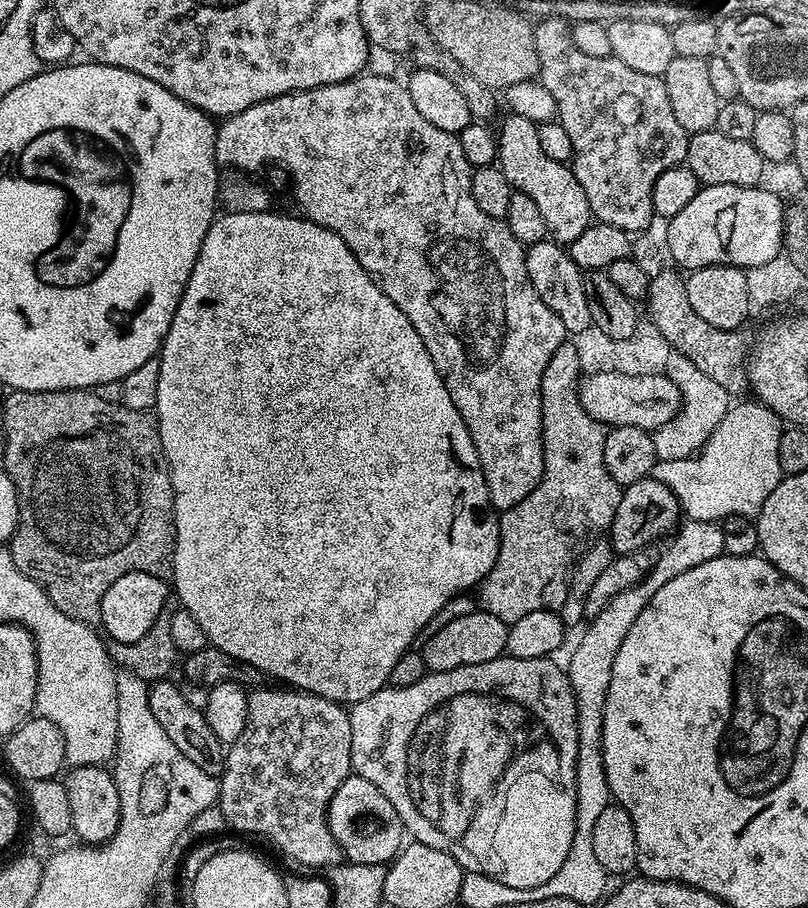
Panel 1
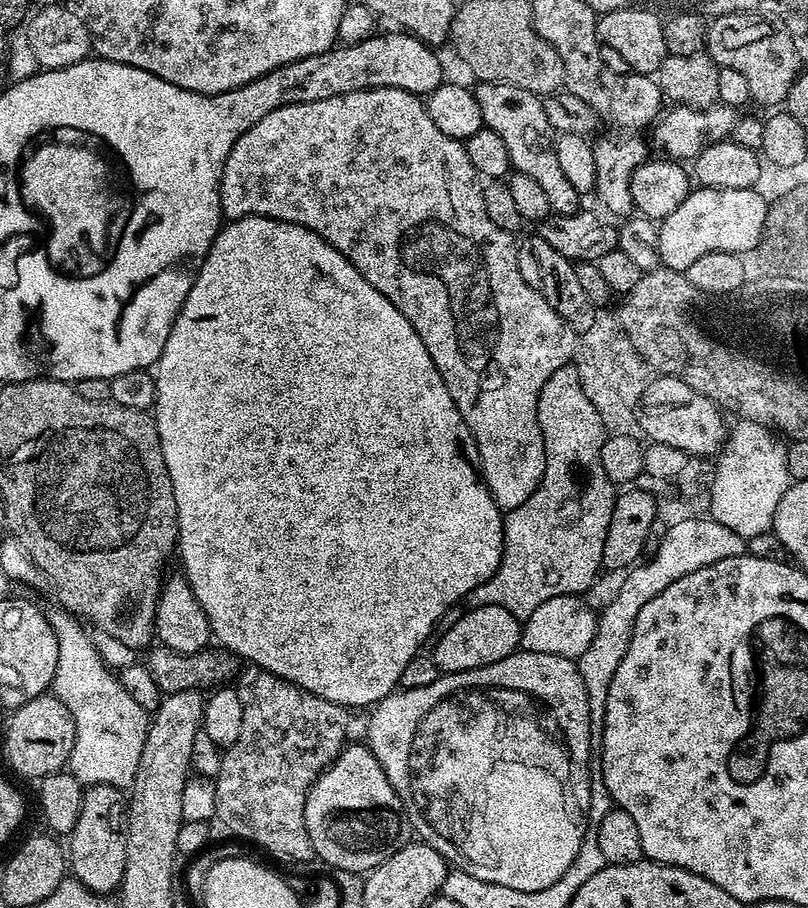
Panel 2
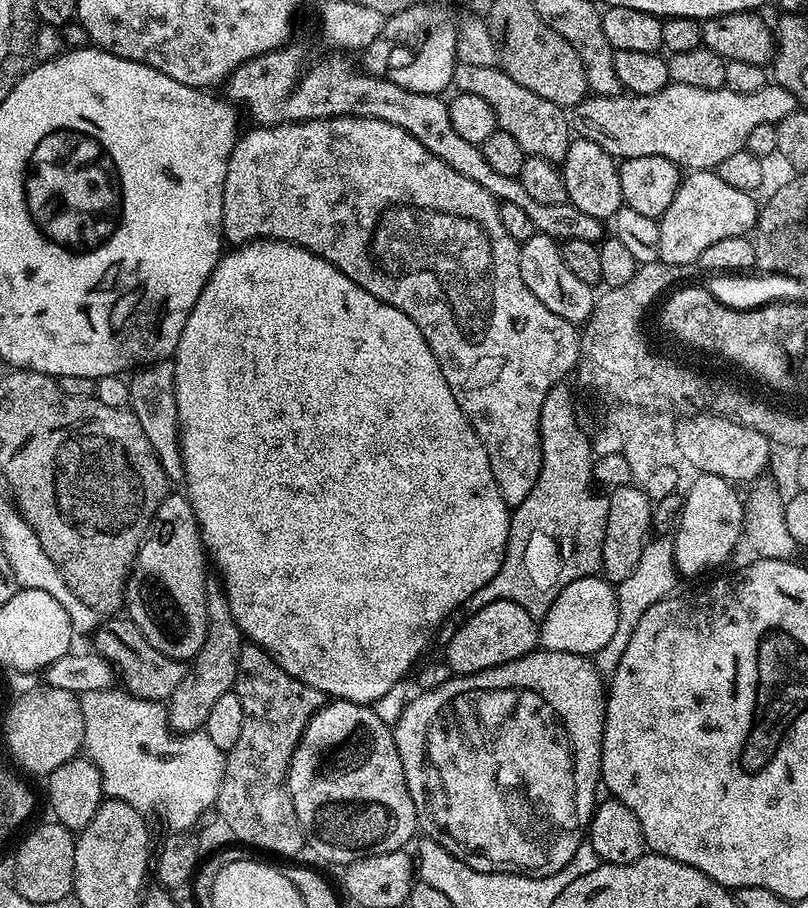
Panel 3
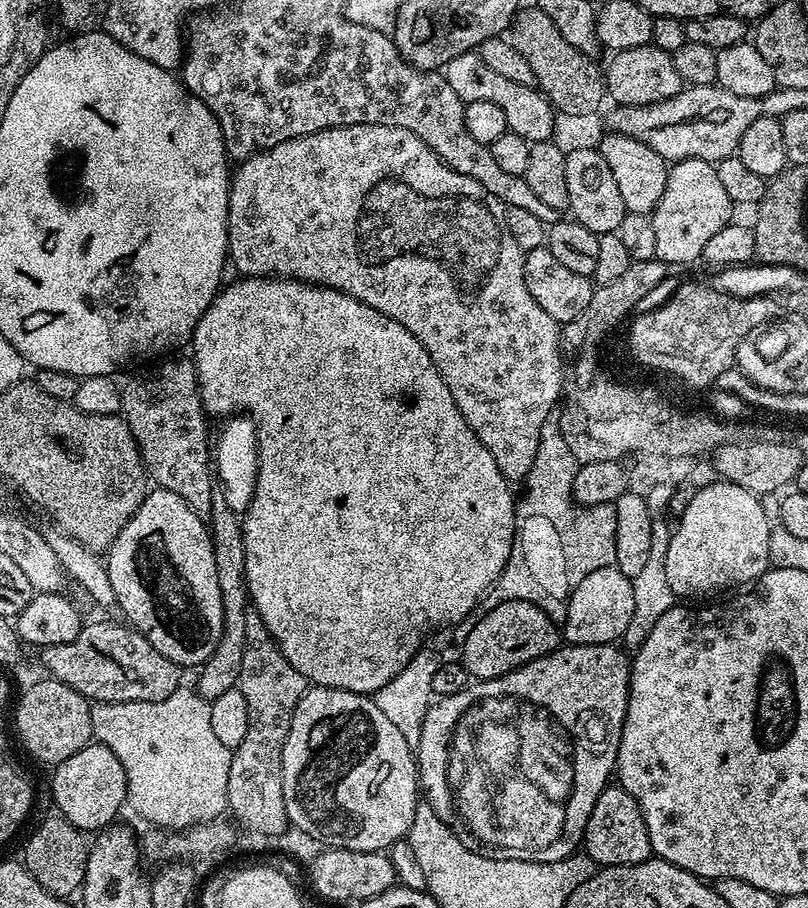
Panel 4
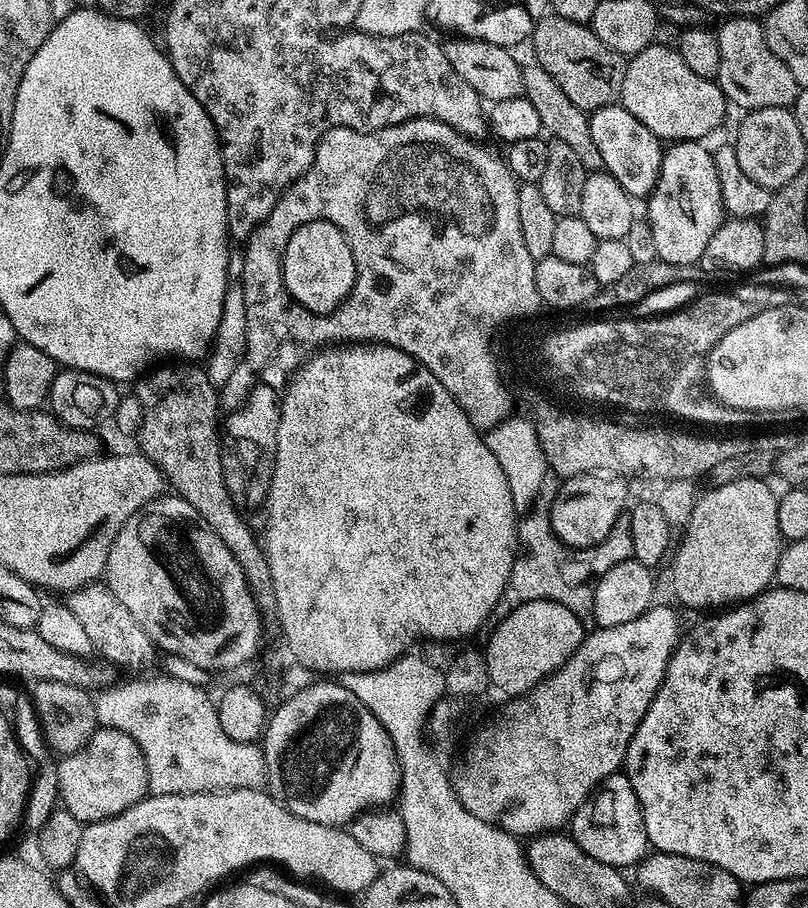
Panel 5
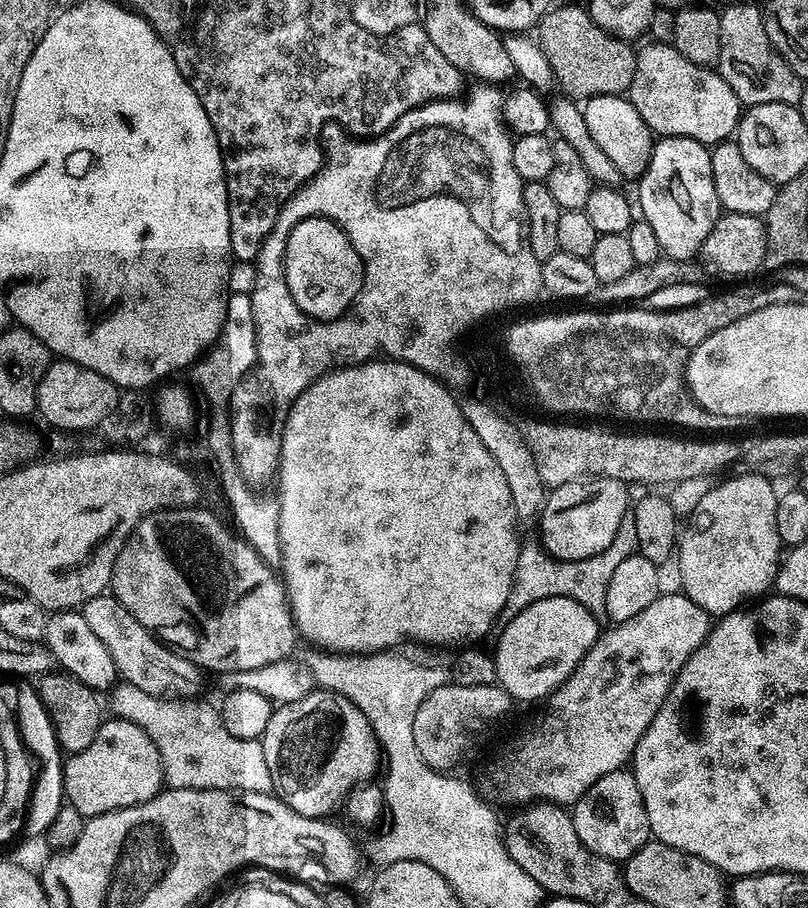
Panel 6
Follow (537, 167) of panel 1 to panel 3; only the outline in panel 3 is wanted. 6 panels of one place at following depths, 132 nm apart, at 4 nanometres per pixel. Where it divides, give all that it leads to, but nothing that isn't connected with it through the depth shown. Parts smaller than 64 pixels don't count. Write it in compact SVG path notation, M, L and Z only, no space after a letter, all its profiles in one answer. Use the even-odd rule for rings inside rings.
M457 63L452 84L456 92L478 94L478 98L490 102L498 127L516 139L525 156L537 156L553 162L562 162L566 158L570 143L570 120L565 109L554 102L546 102L546 98L538 98L538 94L534 94L534 90L526 90L526 86L518 86L518 82L514 82L503 67Z

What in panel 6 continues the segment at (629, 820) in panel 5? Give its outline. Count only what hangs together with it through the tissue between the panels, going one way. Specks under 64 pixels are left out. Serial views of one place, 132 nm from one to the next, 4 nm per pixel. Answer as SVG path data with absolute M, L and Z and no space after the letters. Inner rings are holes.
M628 770L598 778L598 782L594 782L594 786L571 805L570 811L574 830L578 830L578 838L582 838L582 846L613 862L629 860L642 845L649 843L652 836L638 782Z

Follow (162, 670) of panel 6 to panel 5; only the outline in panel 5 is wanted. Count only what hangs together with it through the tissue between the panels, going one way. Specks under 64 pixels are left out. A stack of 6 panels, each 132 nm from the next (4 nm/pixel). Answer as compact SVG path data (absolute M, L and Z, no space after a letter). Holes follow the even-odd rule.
M93 582L83 587L69 591L66 603L68 609L78 617L78 622L85 628L90 637L93 649L99 651L110 661L122 664L130 668L136 668L144 664L154 656L154 645L152 639L134 622L134 614L114 598L114 594L108 589L107 583Z

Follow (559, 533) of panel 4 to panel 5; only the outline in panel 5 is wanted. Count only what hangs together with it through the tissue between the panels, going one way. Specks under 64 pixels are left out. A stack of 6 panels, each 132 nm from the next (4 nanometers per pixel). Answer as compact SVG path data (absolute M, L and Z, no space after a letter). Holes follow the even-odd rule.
M538 507L524 512L518 524L518 555L509 578L512 582L512 605L517 607L519 604L535 600L549 600L567 605L576 616L587 617L590 612L589 601L569 599L588 579L591 581L593 578L598 578L607 568L613 568L618 566L618 562L632 559L628 517L620 516L600 544L573 551L554 534L548 508Z

